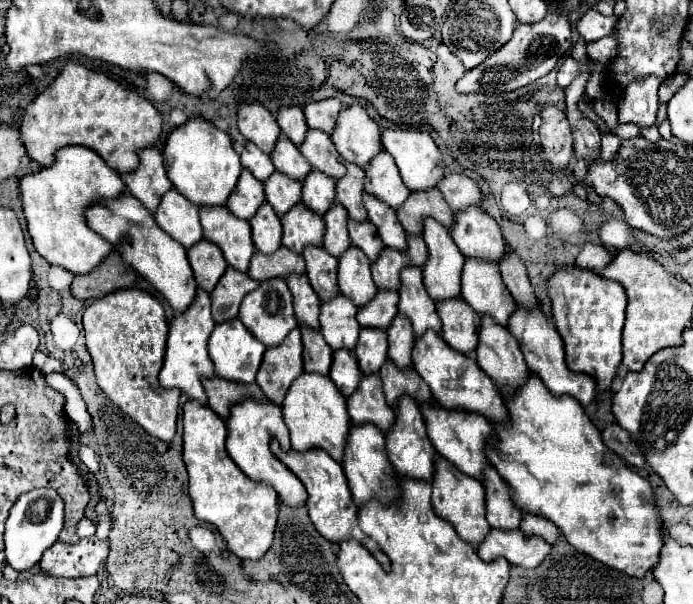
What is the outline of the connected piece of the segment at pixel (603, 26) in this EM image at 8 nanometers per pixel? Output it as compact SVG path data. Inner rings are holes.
M592 8L580 18L576 28L586 42L594 42L594 40L600 40L604 36L610 36L616 20L618 20L616 16L602 16L598 10Z

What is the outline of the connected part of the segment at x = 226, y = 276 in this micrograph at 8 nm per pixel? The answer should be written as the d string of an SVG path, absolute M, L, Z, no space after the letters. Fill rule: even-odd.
M226 268L220 282L212 290L212 318L214 322L226 322L238 316L238 308L242 298L256 290L258 282L250 280L248 274L238 272L236 268Z

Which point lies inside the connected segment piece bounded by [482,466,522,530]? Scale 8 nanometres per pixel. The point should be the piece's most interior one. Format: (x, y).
(501, 512)

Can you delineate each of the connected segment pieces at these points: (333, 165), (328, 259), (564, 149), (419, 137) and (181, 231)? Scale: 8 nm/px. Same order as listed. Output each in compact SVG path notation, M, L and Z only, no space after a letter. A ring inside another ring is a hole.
M308 130L306 140L298 146L298 150L304 154L304 158L312 164L312 168L328 174L330 178L338 180L342 174L346 174L346 168L338 162L338 152L324 132Z
M304 248L302 252L304 260L306 260L306 276L314 288L314 292L318 294L318 298L330 300L334 298L340 290L338 290L338 280L336 280L336 268L338 268L338 260L334 256L330 256L324 248Z
M546 106L542 110L540 124L540 140L542 140L542 156L544 160L558 170L564 170L574 154L572 128L566 120L566 114L556 106Z
M386 128L382 132L382 146L396 160L396 166L400 170L400 176L402 176L404 184L410 190L434 188L438 184L438 180L444 176L442 154L440 154L438 146L434 144L434 140L432 140L432 136L428 132L422 132L422 130L400 130L400 128L392 130L392 128Z
M170 188L158 206L160 208L154 214L156 224L176 242L180 242L184 248L190 248L202 240L202 226L198 220L200 206L194 206L194 202L186 200L186 196L178 194L176 188Z

